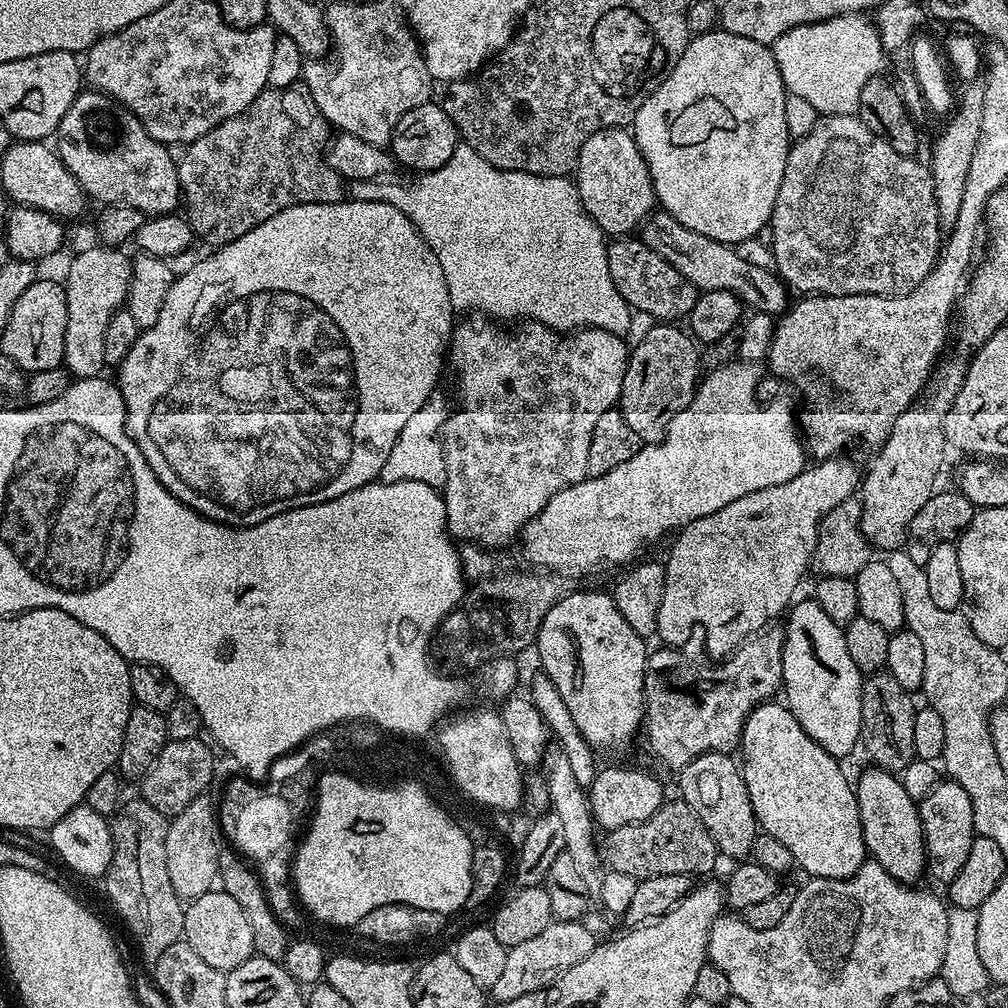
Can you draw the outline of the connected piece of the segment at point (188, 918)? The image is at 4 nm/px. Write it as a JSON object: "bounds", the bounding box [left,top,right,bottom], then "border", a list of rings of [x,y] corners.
{"bounds":[182,890,256,974],"border":[[[213,890],[202,894],[185,907],[182,939],[190,946],[194,946],[194,950],[197,952],[198,958],[202,958],[202,962],[214,966],[214,970],[225,974],[233,972],[238,966],[242,966],[242,962],[250,959],[256,950],[254,930],[250,930],[250,918],[246,918],[246,910],[242,910],[242,906],[238,906],[238,902],[234,902],[234,898],[230,898],[230,894],[226,894],[222,890]]]}

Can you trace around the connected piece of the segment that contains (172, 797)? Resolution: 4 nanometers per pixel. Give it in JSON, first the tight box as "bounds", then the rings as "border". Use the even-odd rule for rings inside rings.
{"bounds":[142,739,216,818],"border":[[[203,739],[169,740],[162,754],[154,758],[154,766],[150,766],[150,770],[142,777],[142,798],[165,818],[176,816],[186,810],[186,806],[190,806],[194,798],[209,791],[208,783],[216,772],[216,759],[214,753],[205,746]]]}

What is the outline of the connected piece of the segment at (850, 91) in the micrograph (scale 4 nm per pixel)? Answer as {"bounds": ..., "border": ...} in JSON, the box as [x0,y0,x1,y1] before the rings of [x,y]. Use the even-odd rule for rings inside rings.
{"bounds":[770,15,886,116],"border":[[[867,15],[835,16],[786,30],[770,46],[785,92],[798,94],[817,114],[854,116],[859,113],[862,86],[885,71],[886,53],[875,23]]]}

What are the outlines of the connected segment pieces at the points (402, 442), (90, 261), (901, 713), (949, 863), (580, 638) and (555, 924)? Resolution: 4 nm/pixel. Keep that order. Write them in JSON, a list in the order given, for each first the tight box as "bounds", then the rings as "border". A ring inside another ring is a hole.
[{"bounds":[379,394,450,489],"border":[[[440,394],[432,395],[422,406],[422,410],[417,410],[406,421],[406,426],[402,426],[402,434],[398,434],[394,450],[390,450],[390,458],[386,458],[386,466],[382,466],[379,479],[383,482],[424,482],[431,488],[443,489],[446,482],[446,462],[444,445],[440,439],[449,411],[450,404]]]},{"bounds":[63,246,132,380],"border":[[[95,246],[84,248],[68,264],[68,280],[63,281],[66,294],[66,346],[64,347],[63,367],[77,380],[85,380],[91,376],[100,376],[105,371],[104,355],[106,342],[104,331],[115,312],[125,307],[128,298],[128,287],[132,281],[132,260],[116,246]]]},{"bounds":[860,670,917,774],"border":[[[881,670],[869,675],[862,690],[862,730],[860,739],[862,748],[868,751],[873,765],[884,771],[900,774],[916,759],[914,750],[914,714],[917,705],[912,704],[913,697],[894,682],[887,671]]]},{"bounds":[918,778,977,886],"border":[[[944,778],[918,801],[918,807],[924,835],[927,875],[932,875],[940,886],[947,886],[958,875],[958,870],[962,870],[966,858],[970,855],[972,840],[977,835],[974,826],[974,806],[970,806],[970,798],[966,790],[958,786],[958,782]]]},{"bounds":[534,591,650,750],"border":[[[569,591],[542,618],[542,626],[536,635],[534,652],[540,655],[539,667],[549,676],[558,693],[566,702],[574,726],[581,731],[582,738],[593,750],[604,748],[624,748],[642,728],[644,718],[644,690],[650,648],[647,648],[645,637],[638,635],[618,614],[618,606],[611,595],[605,592]]]},{"bounds":[490,920,598,1005],"border":[[[553,920],[542,934],[521,942],[519,946],[508,949],[506,966],[498,977],[498,982],[490,989],[490,996],[497,1005],[502,1002],[514,1002],[514,998],[522,998],[522,994],[530,994],[534,990],[546,987],[547,978],[561,976],[570,966],[578,966],[586,954],[596,949],[598,937],[587,928],[587,923],[579,920]]]}]

